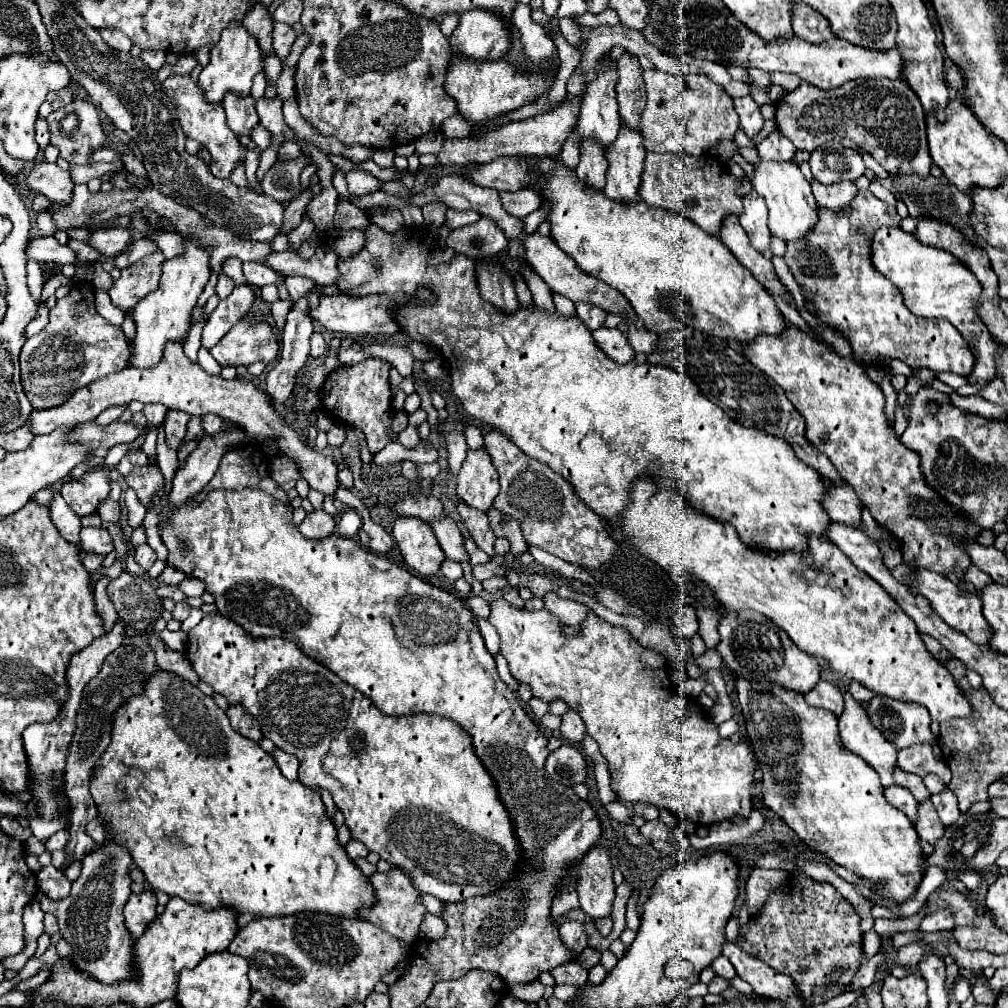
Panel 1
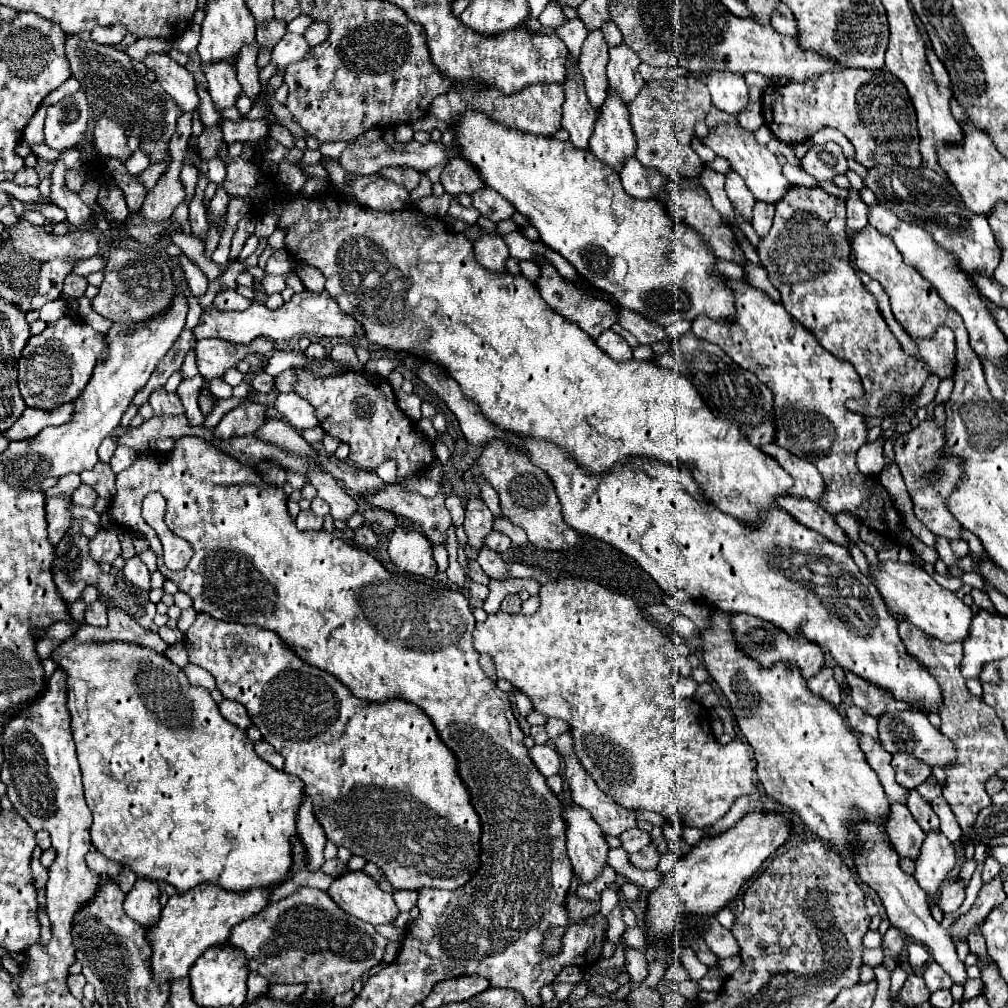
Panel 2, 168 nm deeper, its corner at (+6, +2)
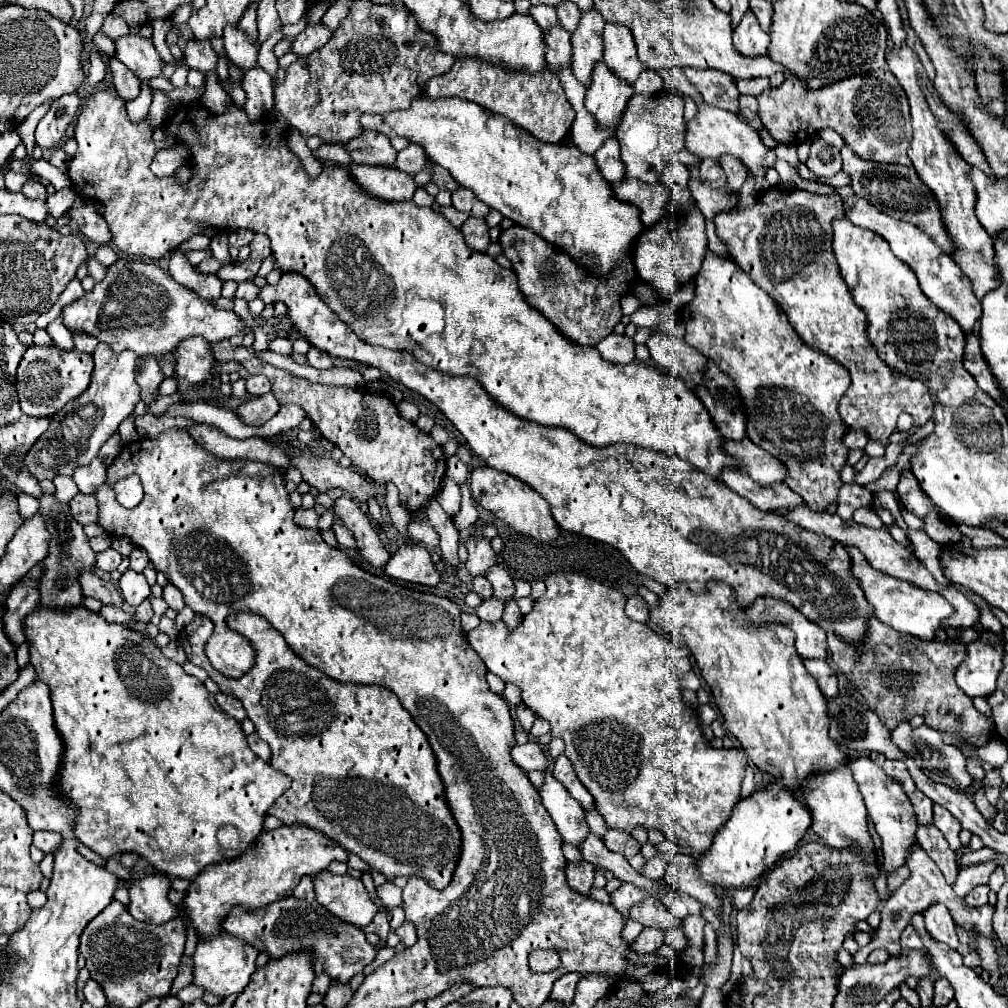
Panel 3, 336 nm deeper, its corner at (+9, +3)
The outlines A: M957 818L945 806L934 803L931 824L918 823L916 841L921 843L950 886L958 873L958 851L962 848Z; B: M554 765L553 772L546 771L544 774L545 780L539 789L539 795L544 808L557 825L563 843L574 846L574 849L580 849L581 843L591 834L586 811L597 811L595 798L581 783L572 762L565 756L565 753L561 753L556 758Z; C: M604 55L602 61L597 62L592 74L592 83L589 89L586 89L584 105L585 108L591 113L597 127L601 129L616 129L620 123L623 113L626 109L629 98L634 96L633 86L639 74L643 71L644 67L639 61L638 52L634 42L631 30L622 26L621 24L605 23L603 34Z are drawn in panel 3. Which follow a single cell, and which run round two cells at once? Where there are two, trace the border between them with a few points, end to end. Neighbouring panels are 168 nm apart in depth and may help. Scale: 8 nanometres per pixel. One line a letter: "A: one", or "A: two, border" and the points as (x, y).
A: two, border (931, 823), (940, 831), (948, 845), (957, 851)
B: two, border (552, 772), (552, 775), (586, 810)
C: two, border (602, 60), (614, 74), (621, 77), (631, 87)

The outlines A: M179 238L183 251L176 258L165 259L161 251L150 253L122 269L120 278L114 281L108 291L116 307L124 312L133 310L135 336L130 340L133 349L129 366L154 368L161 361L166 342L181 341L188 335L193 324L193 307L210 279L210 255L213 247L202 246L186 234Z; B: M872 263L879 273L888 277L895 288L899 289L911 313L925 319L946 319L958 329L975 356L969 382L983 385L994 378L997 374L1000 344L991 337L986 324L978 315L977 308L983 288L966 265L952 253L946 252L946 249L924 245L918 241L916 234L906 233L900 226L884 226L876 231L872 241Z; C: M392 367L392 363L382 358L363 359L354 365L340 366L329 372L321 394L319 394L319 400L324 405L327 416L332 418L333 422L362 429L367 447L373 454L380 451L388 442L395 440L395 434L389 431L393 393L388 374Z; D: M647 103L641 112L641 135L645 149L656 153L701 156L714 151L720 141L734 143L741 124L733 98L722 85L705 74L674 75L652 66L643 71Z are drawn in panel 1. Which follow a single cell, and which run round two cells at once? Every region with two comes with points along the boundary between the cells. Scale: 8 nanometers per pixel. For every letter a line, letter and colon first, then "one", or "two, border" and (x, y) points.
A: two, border (165, 259), (160, 265), (158, 285), (153, 291), (148, 292), (133, 309)
B: one
C: one
D: one

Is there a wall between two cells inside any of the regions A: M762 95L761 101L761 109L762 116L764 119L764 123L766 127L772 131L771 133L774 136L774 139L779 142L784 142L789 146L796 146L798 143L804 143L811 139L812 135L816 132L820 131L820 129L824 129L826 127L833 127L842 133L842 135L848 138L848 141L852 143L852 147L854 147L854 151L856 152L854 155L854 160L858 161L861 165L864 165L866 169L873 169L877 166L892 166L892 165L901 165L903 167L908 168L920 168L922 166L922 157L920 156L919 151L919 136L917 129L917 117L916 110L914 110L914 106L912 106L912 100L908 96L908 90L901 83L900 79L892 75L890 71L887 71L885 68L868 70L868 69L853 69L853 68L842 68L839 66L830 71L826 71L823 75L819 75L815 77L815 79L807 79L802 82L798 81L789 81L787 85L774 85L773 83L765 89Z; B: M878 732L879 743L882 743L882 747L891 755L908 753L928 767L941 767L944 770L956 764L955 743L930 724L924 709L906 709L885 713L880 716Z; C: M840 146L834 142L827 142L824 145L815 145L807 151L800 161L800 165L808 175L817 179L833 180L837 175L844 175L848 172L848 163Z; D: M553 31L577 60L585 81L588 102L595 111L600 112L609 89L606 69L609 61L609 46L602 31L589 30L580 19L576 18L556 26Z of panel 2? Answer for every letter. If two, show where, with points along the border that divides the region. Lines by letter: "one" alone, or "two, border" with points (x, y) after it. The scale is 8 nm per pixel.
A: one
B: one
C: one
D: two, border (589, 30), (581, 44), (577, 59)

